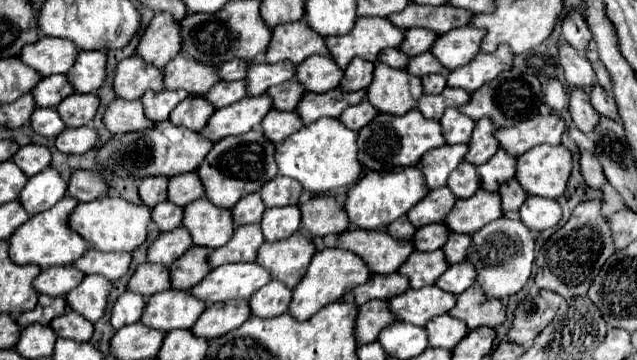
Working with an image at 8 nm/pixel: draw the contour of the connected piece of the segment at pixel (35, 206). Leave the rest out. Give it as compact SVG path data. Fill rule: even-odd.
M46 167L44 171L28 179L26 187L20 193L20 201L30 215L36 215L54 207L66 195L66 189L68 181L62 179L60 171L56 171L54 167Z

